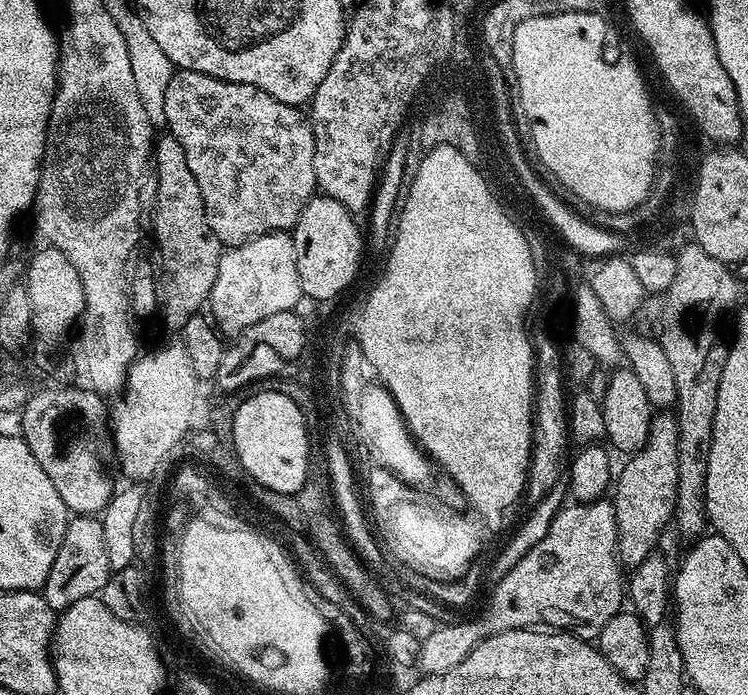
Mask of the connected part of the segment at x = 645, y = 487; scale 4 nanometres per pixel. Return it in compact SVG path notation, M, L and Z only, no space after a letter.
M671 411L653 415L646 446L627 457L628 465L619 469L614 480L616 505L616 554L625 569L633 570L657 551L660 531L669 527L676 508L678 490L679 422Z

